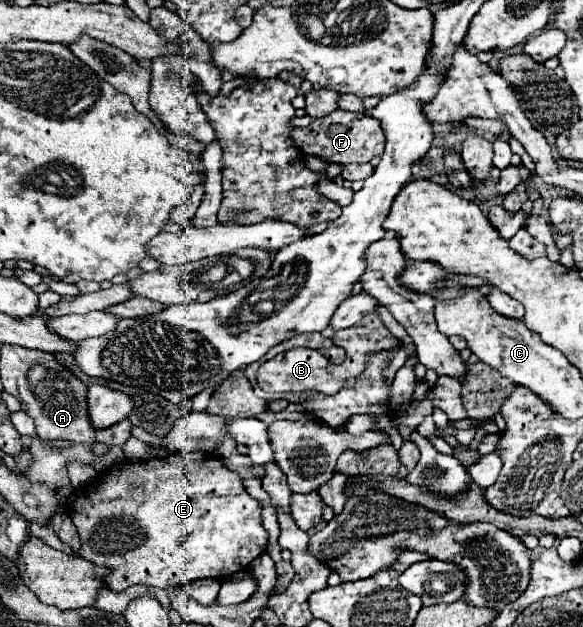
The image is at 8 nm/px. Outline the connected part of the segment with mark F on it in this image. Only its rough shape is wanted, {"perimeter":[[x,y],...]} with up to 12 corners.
{"perimeter":[[343,109],[293,127],[303,153],[341,167],[385,149],[375,117]]}

